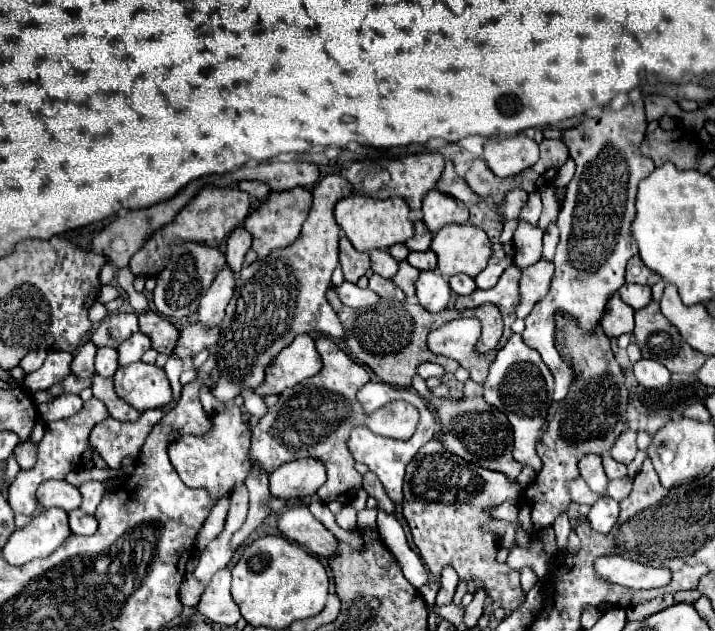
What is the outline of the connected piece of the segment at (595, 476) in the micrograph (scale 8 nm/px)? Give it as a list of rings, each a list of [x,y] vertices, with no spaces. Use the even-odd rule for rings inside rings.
[[[587,454],[585,458],[581,458],[579,462],[579,474],[581,478],[589,484],[589,488],[593,492],[605,492],[607,488],[607,476],[603,472],[603,464],[601,464],[601,456],[597,454]]]

